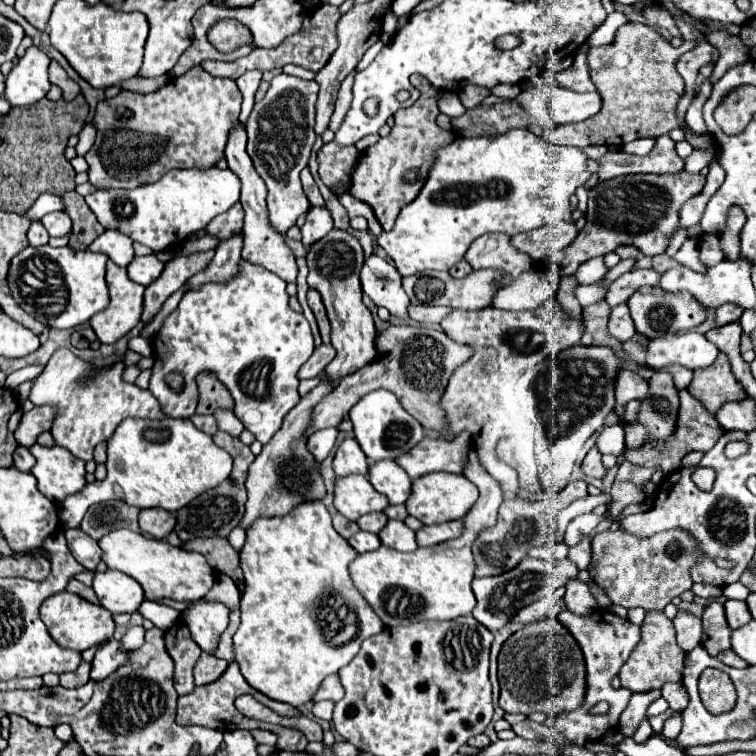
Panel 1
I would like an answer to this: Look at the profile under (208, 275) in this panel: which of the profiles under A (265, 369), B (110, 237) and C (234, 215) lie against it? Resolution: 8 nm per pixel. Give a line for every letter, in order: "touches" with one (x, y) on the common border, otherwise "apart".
A: touches (220, 283)
B: apart
C: touches (231, 236)

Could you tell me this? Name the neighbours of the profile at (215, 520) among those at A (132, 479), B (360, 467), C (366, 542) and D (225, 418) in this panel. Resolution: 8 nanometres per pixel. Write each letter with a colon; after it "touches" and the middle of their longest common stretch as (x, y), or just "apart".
A: touches (220, 482)
B: apart
C: apart
D: touches (228, 433)

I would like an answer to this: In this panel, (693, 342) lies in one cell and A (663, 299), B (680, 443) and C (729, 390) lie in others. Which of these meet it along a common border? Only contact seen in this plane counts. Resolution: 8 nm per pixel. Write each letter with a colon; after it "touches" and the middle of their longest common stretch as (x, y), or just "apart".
A: touches (673, 332)
B: apart
C: touches (709, 365)

